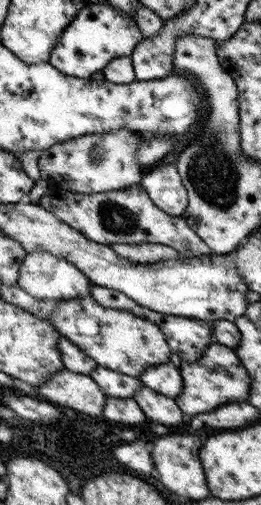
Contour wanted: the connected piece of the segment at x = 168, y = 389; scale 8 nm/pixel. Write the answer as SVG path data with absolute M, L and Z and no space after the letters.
M169 360L167 363L143 369L143 373L137 379L148 387L147 389L171 399L177 397L183 389L178 367L172 365Z

